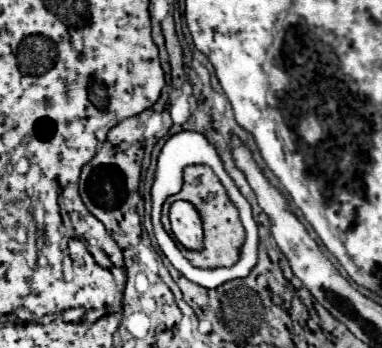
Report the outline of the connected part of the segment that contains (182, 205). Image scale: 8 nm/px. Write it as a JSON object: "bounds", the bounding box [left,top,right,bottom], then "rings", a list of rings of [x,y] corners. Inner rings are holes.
{"bounds":[170,202,202,250],"rings":[[[174,202],[170,208],[170,222],[174,236],[182,246],[192,250],[202,248],[202,222],[196,208],[190,202]]]}

